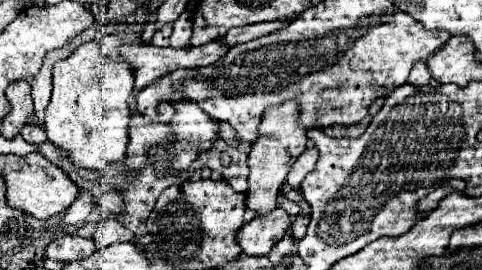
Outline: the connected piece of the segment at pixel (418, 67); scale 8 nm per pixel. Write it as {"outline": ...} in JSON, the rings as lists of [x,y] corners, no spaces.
{"outline":[[[425,62],[415,64],[415,70],[411,70],[411,74],[409,74],[409,80],[407,80],[407,82],[409,82],[411,86],[417,86],[417,88],[431,84],[431,76],[429,76],[429,70],[427,70]]]}

